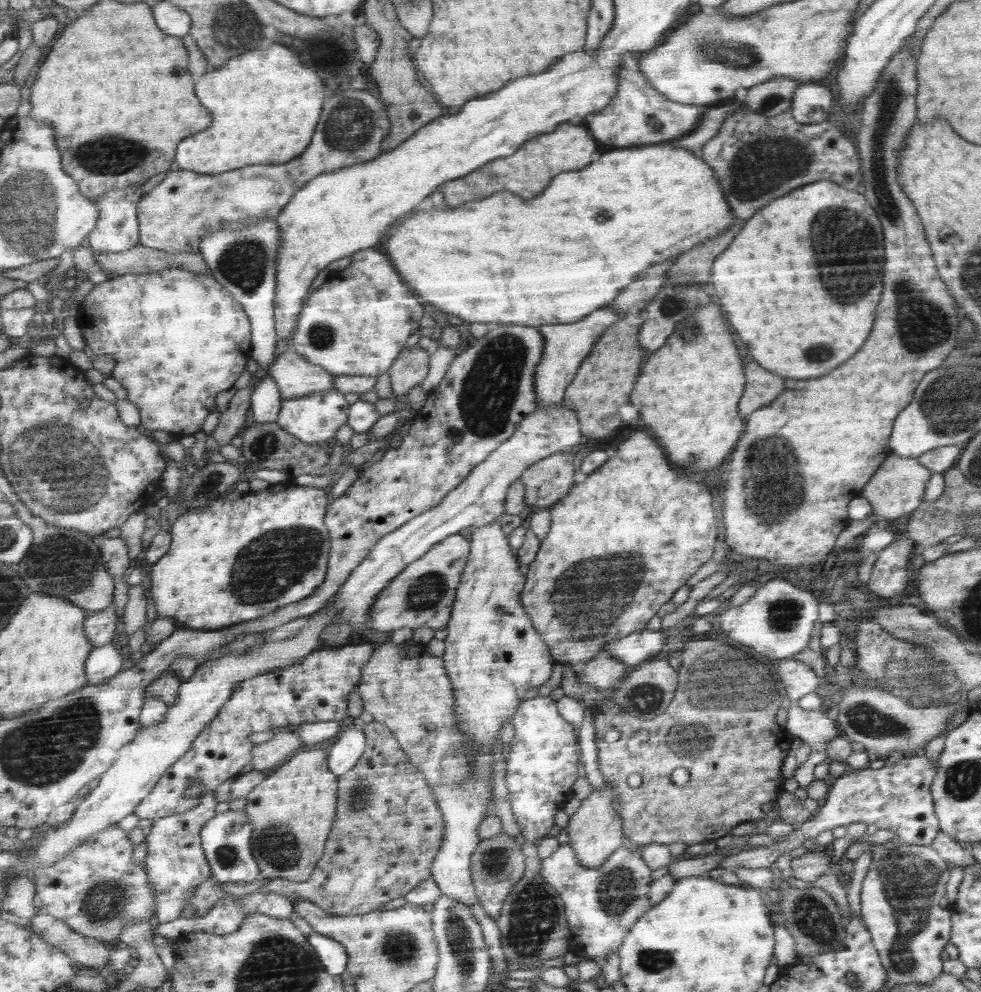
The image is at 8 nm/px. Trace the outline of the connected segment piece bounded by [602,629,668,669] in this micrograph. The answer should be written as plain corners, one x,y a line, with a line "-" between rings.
647,629
630,634
621,641
610,642
602,652
614,655
614,659
622,660
622,663
632,669
642,665
650,657
655,657
667,644
668,638
662,631
653,632

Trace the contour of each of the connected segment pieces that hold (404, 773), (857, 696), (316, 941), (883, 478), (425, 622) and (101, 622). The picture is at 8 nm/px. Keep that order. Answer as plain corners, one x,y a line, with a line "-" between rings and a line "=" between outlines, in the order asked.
374,720
365,726
364,733
367,739
364,756
357,765
354,766
354,769
338,777
337,805
333,828
329,832
328,840
325,842
325,852
321,860
317,862
312,876
308,881
304,882
294,882
281,878
267,879
265,888
263,888
266,892
277,892
277,894
285,895
288,898
290,895
295,894
297,897
300,897
300,899
316,903
318,907
321,907
322,910
330,915
354,916
378,911
380,906
400,897
405,897
412,889
416,889
422,881
426,881
432,876
432,868
436,860
436,854
438,854
438,850
440,850
442,844
444,844
444,834
446,830
446,819
444,818
443,811
440,809
440,805
438,805
437,797
433,794
432,787
429,786
425,775
423,775
414,764
410,763
409,756
406,755
404,748
402,748
401,743
397,741
397,737
389,729
389,726
=
854,684
841,690
838,718
835,720
843,736
864,745
866,753
874,753
879,759
888,758
891,752
912,752
924,748
948,728
950,718
961,706
930,705
916,708
906,703
900,694
882,691
873,686
858,687
=
314,932
310,933
307,938
310,946
313,946
320,956
325,970
330,975
341,975
346,968
346,960
349,959
349,956
346,956
345,946
333,938
=
890,455
881,464
876,473
873,474
872,480
868,482
866,490
862,490
862,497
870,503
871,516
866,521
870,526
876,526
878,520
889,520
910,514
916,510
916,506
922,500
922,494
926,490
928,478
933,475
929,467
922,466
917,458
906,458
898,455
=
459,533
446,537
434,545
424,556
411,563
373,602
369,629
382,633
401,628
417,629
423,626
433,631
445,629
453,615
453,602
457,589
469,562
468,552
472,552
472,542
=
116,602
108,609
101,610
101,613
90,614
86,620
86,634
94,644
94,648
102,648
114,642
116,631
121,628
120,618
122,619
122,616
118,614

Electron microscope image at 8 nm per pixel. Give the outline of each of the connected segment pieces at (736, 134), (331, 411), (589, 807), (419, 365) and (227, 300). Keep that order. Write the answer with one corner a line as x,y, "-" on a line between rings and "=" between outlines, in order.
786,109
778,116
733,110
722,129
702,149
701,158
713,168
736,219
750,218
768,202
818,181
832,181
846,190
858,188
861,162
854,144
846,140
832,121
799,123
=
326,391
282,400
276,423
282,427
282,430
289,431
302,442
314,444
322,443
322,440
332,440
336,430
342,424
346,424
346,416
349,416
346,398
342,393
=
608,782
594,789
592,793
581,800
578,810
569,818
568,826
565,828
569,836
569,842
577,853
577,857
582,866
586,868
596,868
600,866
618,850
622,836
624,823
621,815
616,812
614,798
610,794
610,784
=
420,346
402,349
401,354
387,370
390,375
392,392
406,395
411,388
419,385
428,374
428,352
=
172,269
151,274
124,275
117,279
109,279
96,286
86,296
85,301
80,304
79,309
79,325
82,327
87,344
96,355
110,357
116,361
114,377
121,380
122,384
129,390
129,400
140,407
143,428
149,432
166,430
179,438
200,432
204,428
204,424
206,424
206,418
218,411
218,406
216,406
218,394
222,394
222,392
236,386
236,382
242,376
242,370
246,368
248,356
250,356
250,322
248,322
248,315
235,294
232,294
230,290
218,282
213,275
200,275
186,269

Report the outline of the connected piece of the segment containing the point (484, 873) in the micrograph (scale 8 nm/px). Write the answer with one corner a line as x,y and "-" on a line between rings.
486,817
479,826
481,844
477,846
472,856
472,879
475,893
481,900
482,908
488,911
490,918
501,916
506,898
512,892
514,885
524,876
524,855
520,844
516,844
514,836
503,832
500,817

